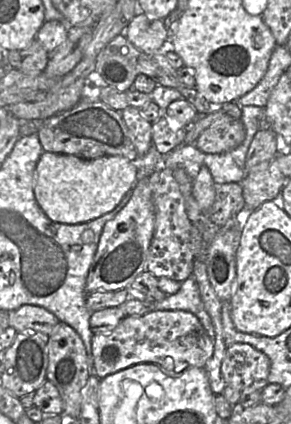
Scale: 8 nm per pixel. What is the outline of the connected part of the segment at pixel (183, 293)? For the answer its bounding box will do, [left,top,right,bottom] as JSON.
[153,276,214,341]

